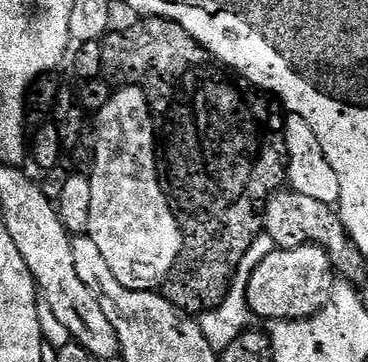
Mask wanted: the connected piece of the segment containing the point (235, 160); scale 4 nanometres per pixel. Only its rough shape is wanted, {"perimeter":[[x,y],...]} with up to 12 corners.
{"perimeter":[[178,20],[103,37],[139,88],[183,249],[167,301],[231,289],[285,145]]}

